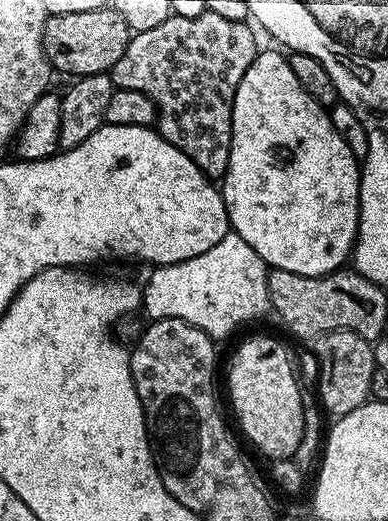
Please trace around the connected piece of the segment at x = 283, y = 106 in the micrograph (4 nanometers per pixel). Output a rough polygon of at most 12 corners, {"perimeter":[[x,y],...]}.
{"perimeter":[[287,57],[237,87],[230,228],[323,277],[355,247],[361,161]]}

